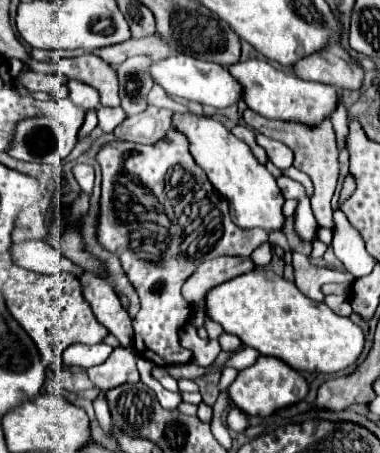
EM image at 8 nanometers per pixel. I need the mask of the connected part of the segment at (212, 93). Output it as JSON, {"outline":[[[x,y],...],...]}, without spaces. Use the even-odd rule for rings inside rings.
{"outline":[[[177,54],[171,58],[165,58],[161,62],[153,62],[151,66],[151,76],[157,84],[165,88],[167,94],[171,96],[181,96],[205,106],[215,106],[215,108],[227,108],[231,104],[239,104],[243,100],[243,86],[233,74],[215,62],[203,62],[197,58],[191,58],[187,54]]]}

